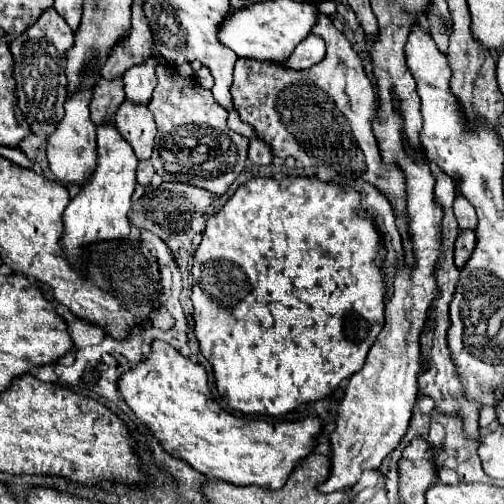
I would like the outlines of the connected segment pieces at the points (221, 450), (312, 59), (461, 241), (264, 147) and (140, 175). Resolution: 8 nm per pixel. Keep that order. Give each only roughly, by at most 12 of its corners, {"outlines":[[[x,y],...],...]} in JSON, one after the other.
{"outlines":[[[163,340],[117,392],[207,478],[281,490],[317,416],[247,420]],[[309,34],[293,50],[287,64],[309,68],[325,56],[325,42]],[[463,230],[455,242],[455,266],[461,270],[473,254],[477,236]],[[261,138],[249,144],[249,160],[271,164],[271,146]],[[151,160],[139,162],[137,184],[147,186],[155,170]]]}

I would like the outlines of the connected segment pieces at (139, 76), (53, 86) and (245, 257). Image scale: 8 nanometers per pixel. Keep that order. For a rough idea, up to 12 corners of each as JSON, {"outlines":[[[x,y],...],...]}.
{"outlines":[[[153,58],[125,72],[129,102],[147,106],[157,84]],[[47,8],[9,44],[17,106],[35,136],[65,114],[65,50]],[[251,178],[209,218],[193,334],[233,410],[365,364],[383,250],[359,192]]]}

